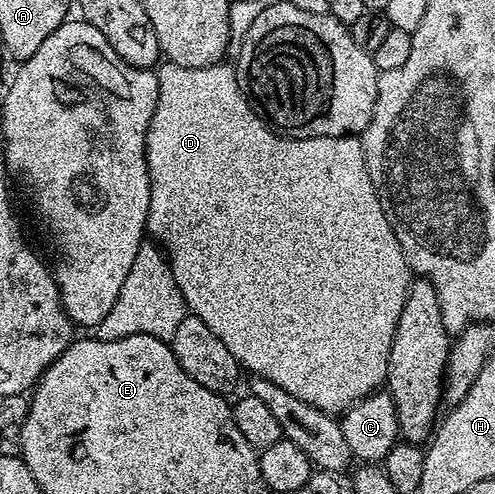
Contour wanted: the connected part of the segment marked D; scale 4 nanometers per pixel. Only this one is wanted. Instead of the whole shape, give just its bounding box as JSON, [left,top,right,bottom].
[145,61,413,415]

